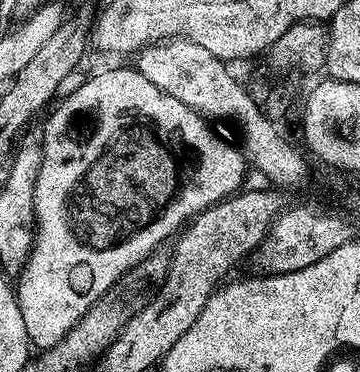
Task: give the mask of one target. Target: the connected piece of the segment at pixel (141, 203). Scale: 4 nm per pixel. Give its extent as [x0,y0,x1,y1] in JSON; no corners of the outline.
[16,68,248,350]

